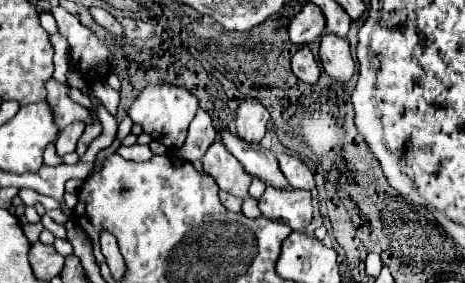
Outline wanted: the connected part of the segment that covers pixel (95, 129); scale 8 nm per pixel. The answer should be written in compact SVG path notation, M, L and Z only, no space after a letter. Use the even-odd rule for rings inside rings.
M95 106L91 108L91 114L93 114L93 124L85 128L85 132L83 132L83 136L79 138L79 144L77 144L77 154L79 154L79 156L83 156L85 150L87 150L87 146L101 134L101 124L99 124L99 120L95 118Z

